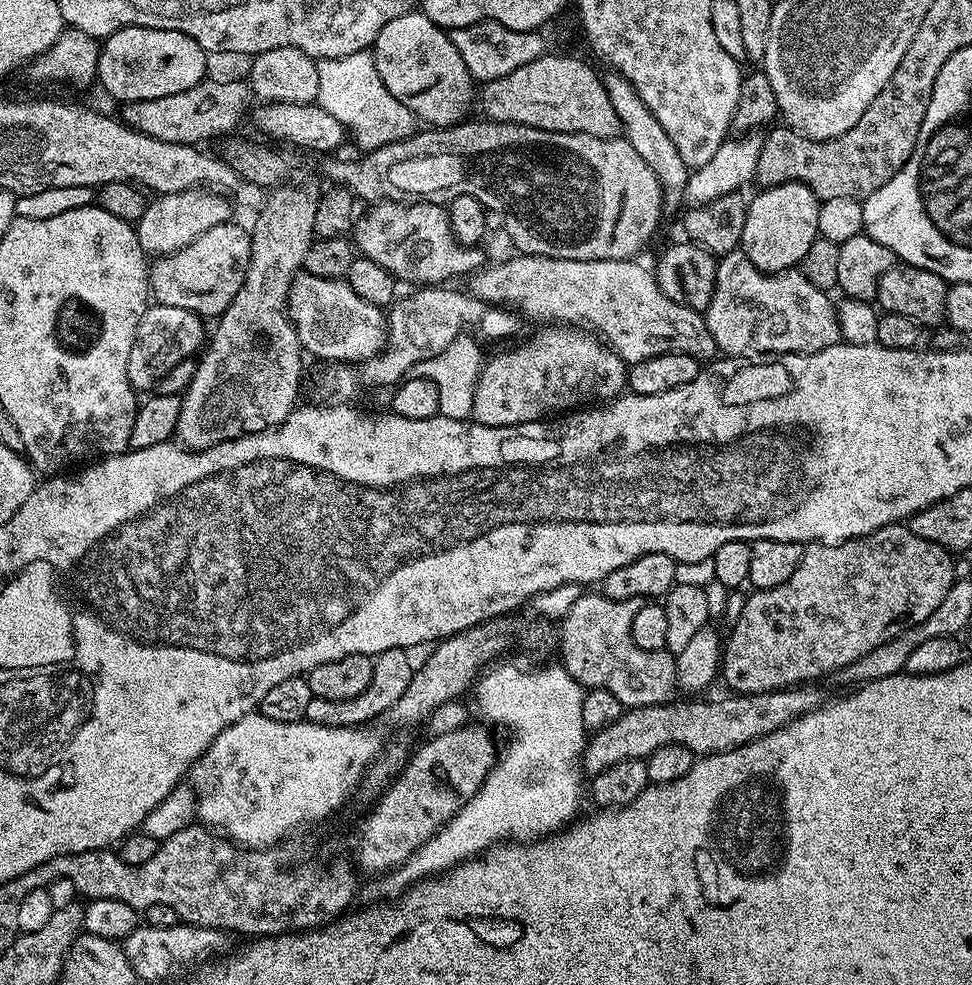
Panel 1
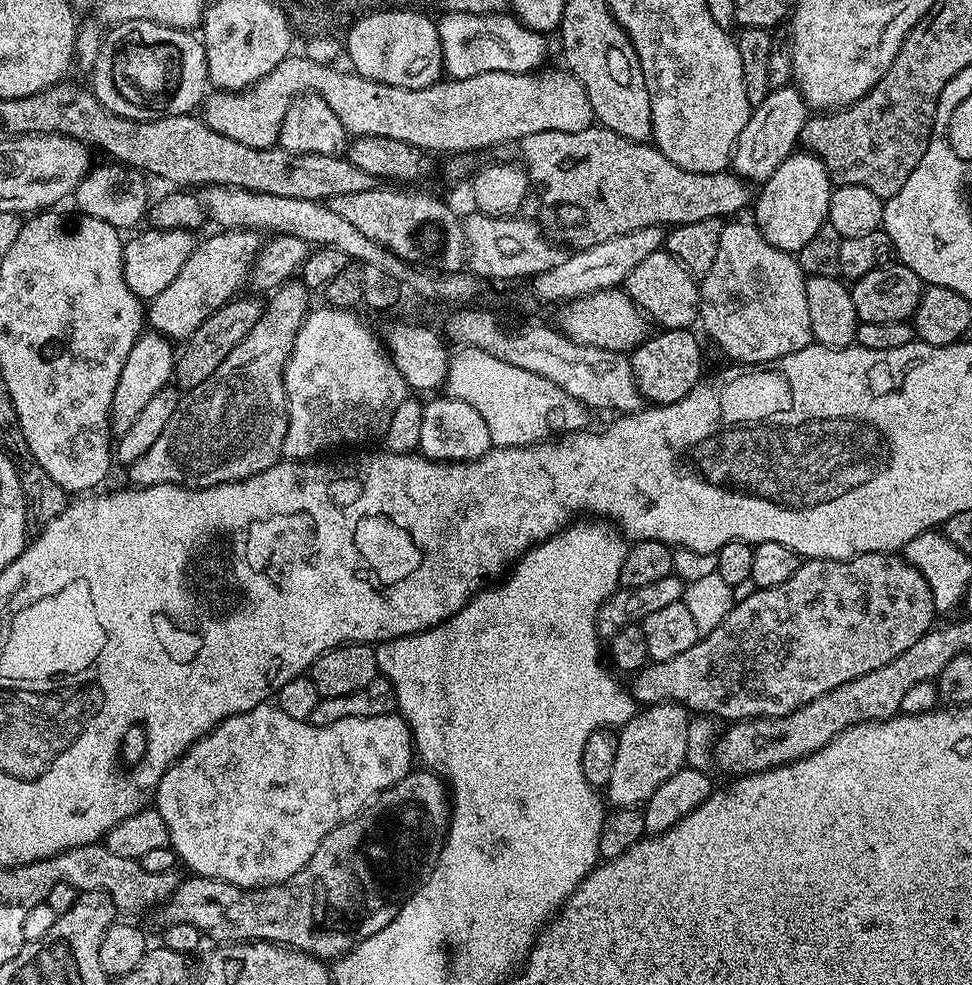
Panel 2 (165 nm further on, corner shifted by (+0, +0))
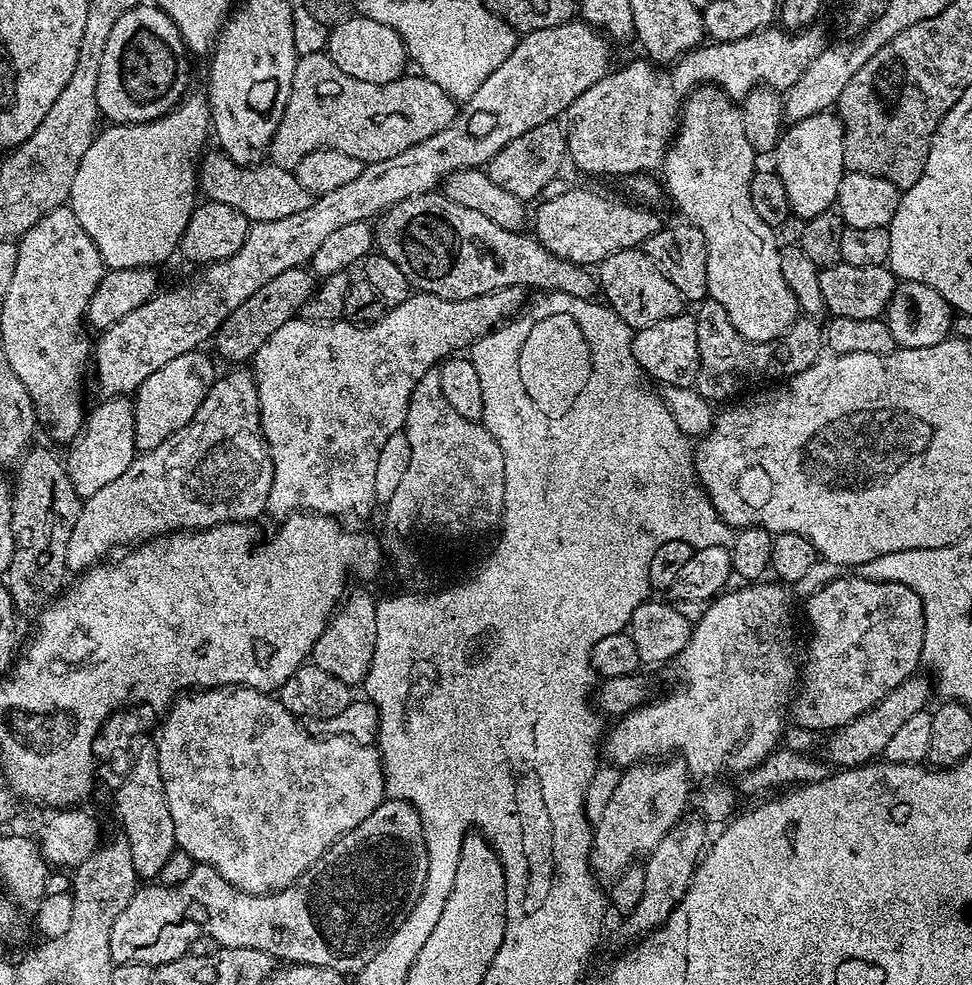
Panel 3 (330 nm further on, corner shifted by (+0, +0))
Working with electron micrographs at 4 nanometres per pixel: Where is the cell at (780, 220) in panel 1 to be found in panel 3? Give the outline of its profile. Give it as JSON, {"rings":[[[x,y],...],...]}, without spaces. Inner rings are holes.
{"rings":[[[835,111],[819,112],[785,127],[774,149],[775,156],[774,171],[782,178],[782,186],[786,186],[786,198],[792,207],[793,217],[801,216],[801,221],[807,222],[816,216],[825,215],[835,205],[838,186],[846,171],[844,167],[844,127]]]}

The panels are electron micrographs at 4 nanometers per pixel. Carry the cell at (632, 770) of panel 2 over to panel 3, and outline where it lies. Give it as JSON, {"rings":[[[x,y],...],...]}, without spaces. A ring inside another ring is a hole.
{"rings":[[[664,758],[659,762],[641,762],[625,767],[620,773],[620,781],[610,797],[610,802],[603,811],[602,818],[592,829],[592,871],[597,877],[616,878],[641,858],[646,858],[666,838],[666,834],[675,826],[680,817],[685,815],[686,806],[690,804],[690,777],[688,767],[679,758]]]}

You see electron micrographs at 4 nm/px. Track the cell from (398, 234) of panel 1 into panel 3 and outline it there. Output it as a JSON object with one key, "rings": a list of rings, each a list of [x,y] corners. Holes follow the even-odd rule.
{"rings":[[[568,188],[557,196],[551,196],[544,198],[549,200],[541,199],[535,205],[534,235],[553,254],[575,264],[596,266],[610,254],[618,254],[618,250],[640,248],[662,226],[659,214],[648,209],[651,207],[631,204],[628,200],[619,200],[604,192],[591,192],[588,188]]]}

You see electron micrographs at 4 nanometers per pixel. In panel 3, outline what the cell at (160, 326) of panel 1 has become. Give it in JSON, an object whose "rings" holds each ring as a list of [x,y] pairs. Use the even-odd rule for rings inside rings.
{"rings":[[[127,395],[109,396],[101,399],[96,409],[87,413],[84,429],[67,449],[66,467],[74,490],[82,498],[102,490],[114,478],[120,477],[126,466],[134,462],[138,455],[136,446],[136,406]]]}

